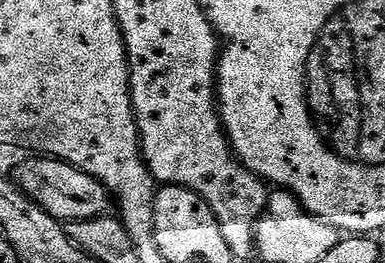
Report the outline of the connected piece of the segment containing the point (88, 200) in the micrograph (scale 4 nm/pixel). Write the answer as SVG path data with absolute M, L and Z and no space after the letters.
M31 156L27 163L19 170L18 185L24 194L36 203L56 221L66 224L102 218L112 209L113 199L110 192L93 176L73 168L60 158L50 156Z

